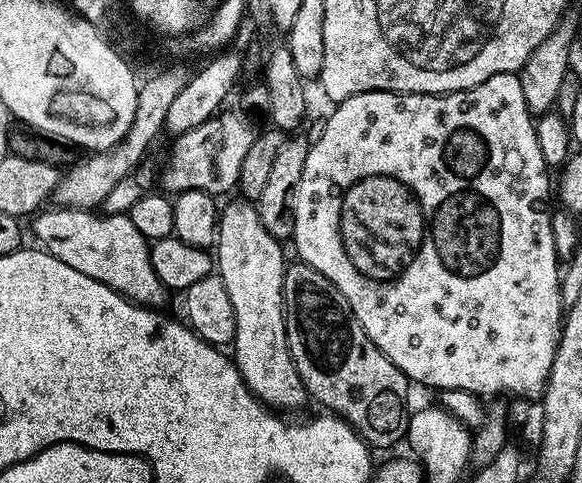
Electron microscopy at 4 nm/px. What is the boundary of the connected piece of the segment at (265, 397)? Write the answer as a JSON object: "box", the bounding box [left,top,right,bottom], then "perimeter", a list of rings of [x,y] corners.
{"box":[217,200,309,411],"perimeter":[[[238,200],[222,207],[217,218],[217,273],[225,280],[229,300],[233,300],[233,312],[237,316],[237,332],[233,343],[233,361],[252,394],[264,406],[276,411],[299,410],[309,402],[307,389],[291,359],[287,343],[287,321],[283,315],[283,271],[285,263],[281,256],[280,239],[265,232],[258,209],[250,201]]]}

